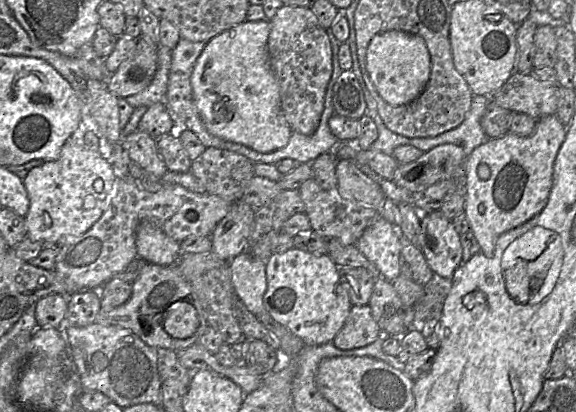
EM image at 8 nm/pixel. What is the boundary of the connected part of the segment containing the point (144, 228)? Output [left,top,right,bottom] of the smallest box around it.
[136,221,180,266]

